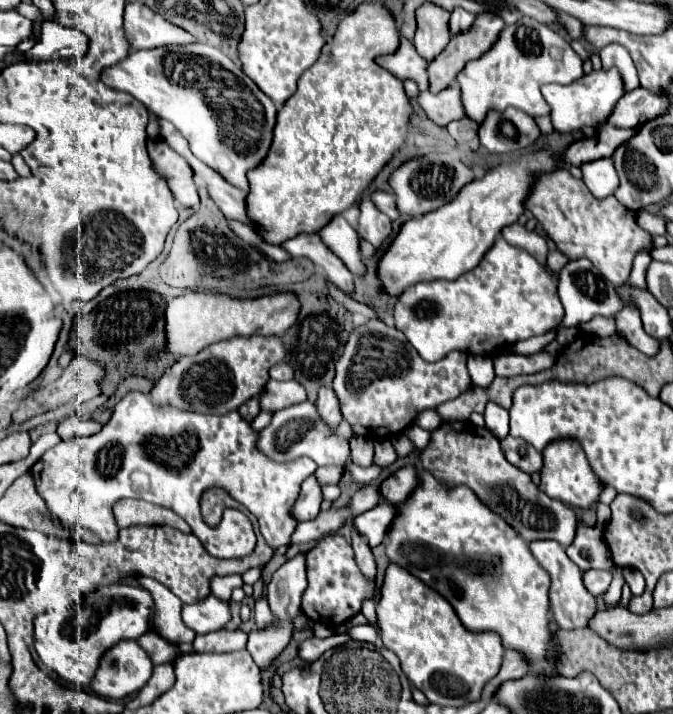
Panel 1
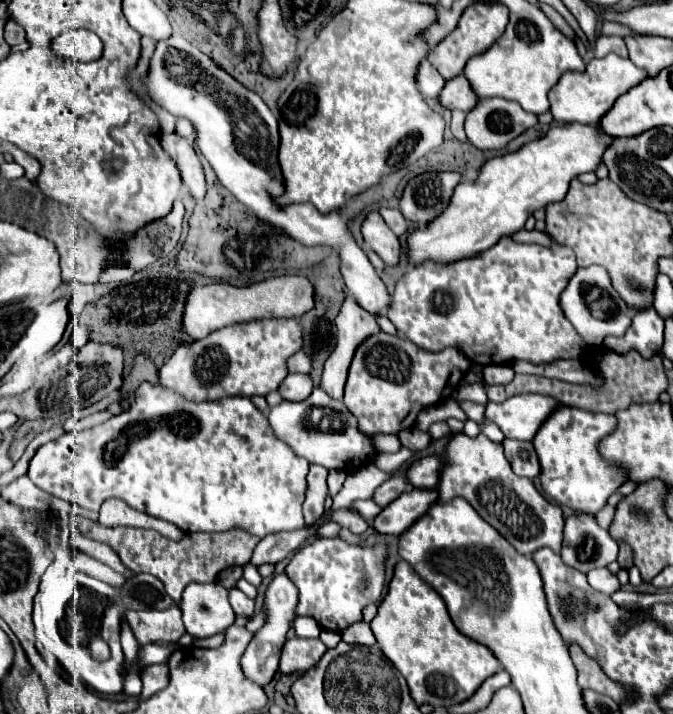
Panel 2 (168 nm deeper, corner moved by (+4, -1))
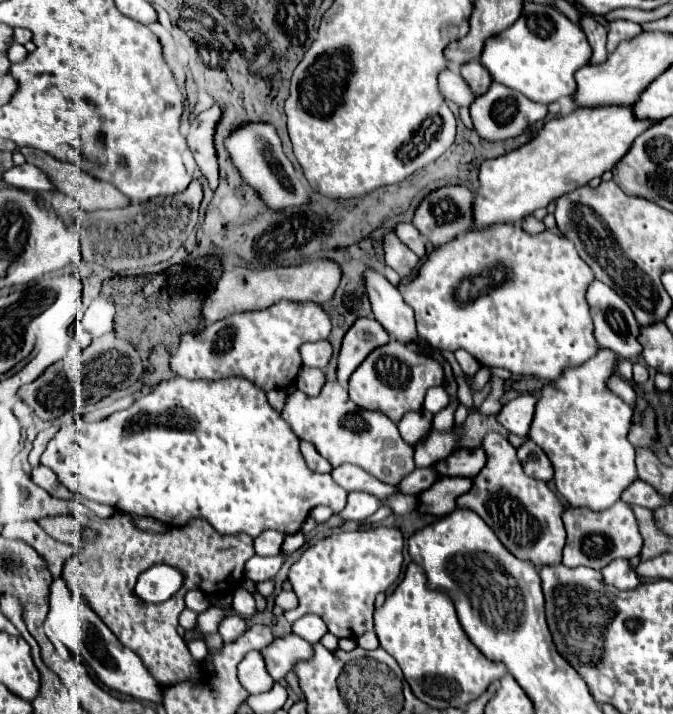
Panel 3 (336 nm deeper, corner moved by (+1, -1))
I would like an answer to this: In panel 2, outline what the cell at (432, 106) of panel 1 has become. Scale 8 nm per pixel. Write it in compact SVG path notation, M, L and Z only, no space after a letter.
M463 74L447 80L441 96L439 96L439 102L443 106L447 106L449 110L463 110L463 112L469 112L471 108L475 108L477 104L477 94L473 92L469 80L465 80Z

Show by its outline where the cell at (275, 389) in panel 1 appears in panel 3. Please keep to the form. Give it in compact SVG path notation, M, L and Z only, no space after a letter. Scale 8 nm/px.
M304 366L298 370L296 382L294 382L294 386L308 396L318 396L322 384L324 384L324 370L304 368Z

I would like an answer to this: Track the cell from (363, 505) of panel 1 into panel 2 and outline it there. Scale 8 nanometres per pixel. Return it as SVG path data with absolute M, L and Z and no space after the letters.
M391 476L389 480L385 480L385 482L375 490L373 500L375 500L381 508L385 508L385 506L391 504L399 494L403 494L403 492L407 492L407 490L413 490L413 486L407 482L407 478L403 478L403 476Z

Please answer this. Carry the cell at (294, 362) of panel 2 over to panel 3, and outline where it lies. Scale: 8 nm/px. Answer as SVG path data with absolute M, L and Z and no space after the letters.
M328 340L300 346L302 364L310 366L310 368L326 368L326 364L330 360L330 354L332 354L332 346L330 346Z

